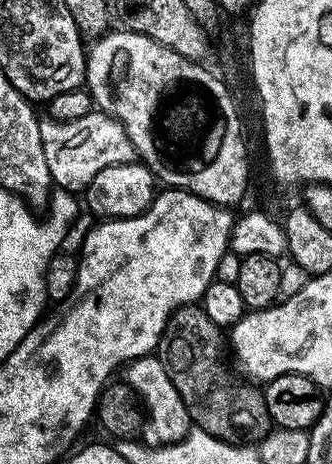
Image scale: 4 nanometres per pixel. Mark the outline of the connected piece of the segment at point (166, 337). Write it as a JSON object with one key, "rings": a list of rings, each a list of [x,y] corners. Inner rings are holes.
{"rings":[[[194,304],[192,306],[180,306],[178,310],[169,317],[169,322],[165,326],[165,331],[161,337],[161,341],[158,342],[155,351],[156,357],[161,359],[163,368],[167,368],[167,376],[171,376],[171,384],[175,384],[175,392],[179,392],[179,396],[183,396],[183,404],[187,408],[189,417],[191,419],[192,425],[199,430],[206,430],[211,436],[215,436],[219,440],[224,442],[232,442],[234,444],[241,444],[246,441],[245,438],[245,426],[249,430],[253,430],[256,426],[270,425],[269,413],[267,412],[267,404],[265,403],[264,393],[256,385],[250,384],[248,381],[240,380],[241,382],[236,382],[235,379],[229,375],[229,370],[225,367],[225,354],[227,358],[227,338],[223,333],[222,327],[216,326],[215,323],[209,319],[207,312],[202,310],[200,305]]]}

